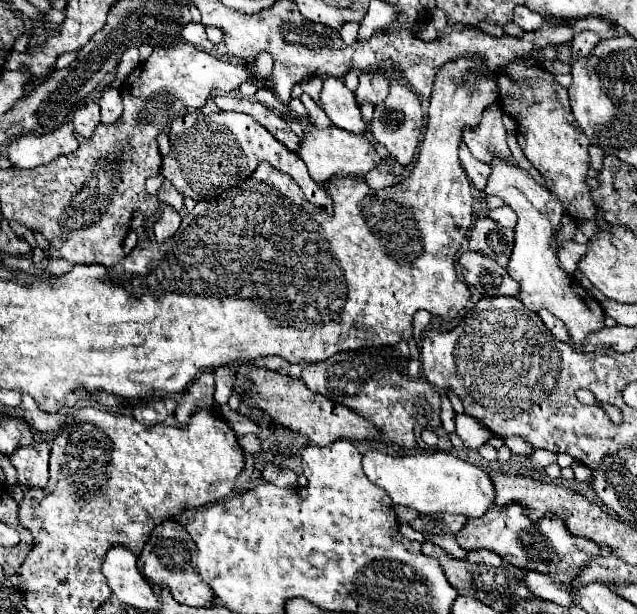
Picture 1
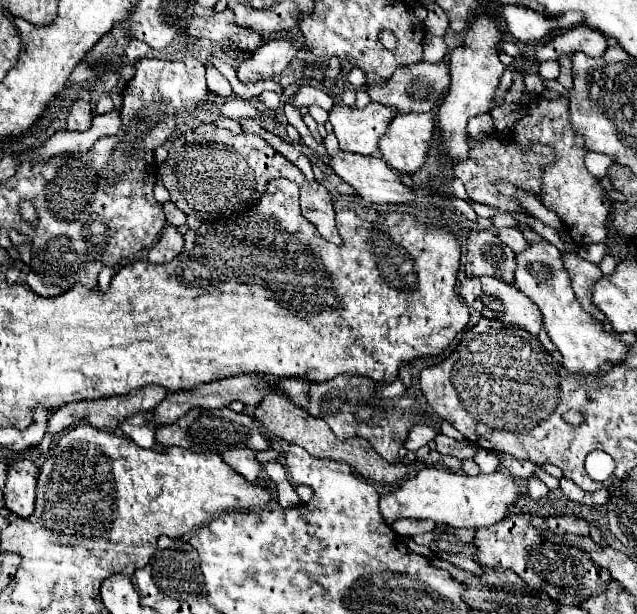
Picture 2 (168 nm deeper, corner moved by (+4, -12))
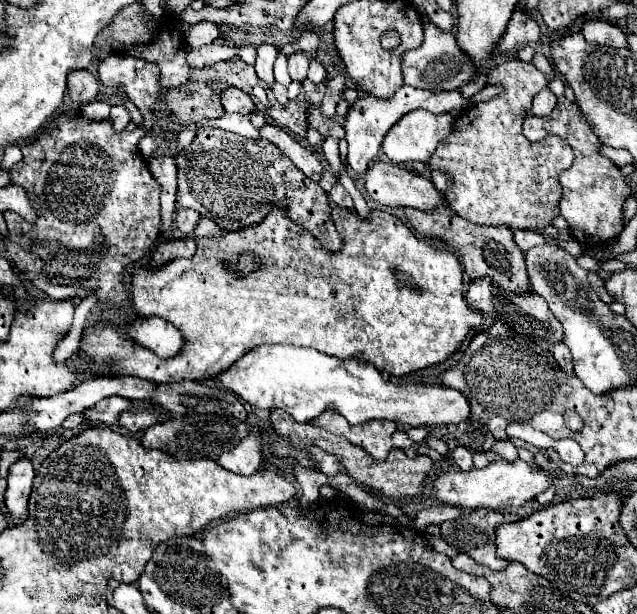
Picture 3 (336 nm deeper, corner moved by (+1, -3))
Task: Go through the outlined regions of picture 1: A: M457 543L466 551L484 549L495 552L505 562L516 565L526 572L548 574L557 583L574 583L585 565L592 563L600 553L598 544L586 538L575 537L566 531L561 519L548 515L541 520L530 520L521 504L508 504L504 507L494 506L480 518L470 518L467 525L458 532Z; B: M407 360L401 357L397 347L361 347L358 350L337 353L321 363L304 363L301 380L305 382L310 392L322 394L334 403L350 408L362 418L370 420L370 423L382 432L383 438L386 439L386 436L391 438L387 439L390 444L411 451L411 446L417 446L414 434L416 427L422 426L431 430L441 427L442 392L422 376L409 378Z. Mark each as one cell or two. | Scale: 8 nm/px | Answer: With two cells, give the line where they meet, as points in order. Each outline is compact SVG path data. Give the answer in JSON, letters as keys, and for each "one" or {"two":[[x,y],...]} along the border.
{"A":"one","B":"one"}

